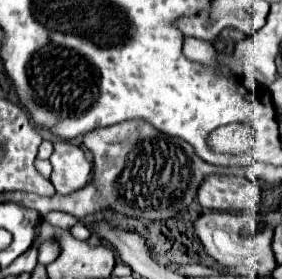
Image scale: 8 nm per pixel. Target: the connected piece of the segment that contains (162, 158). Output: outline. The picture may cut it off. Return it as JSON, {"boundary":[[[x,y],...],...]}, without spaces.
{"boundary":[[[145,121],[121,123],[105,129],[93,129],[83,137],[83,145],[93,153],[95,173],[93,187],[83,187],[77,193],[69,195],[53,195],[53,197],[37,197],[29,193],[19,193],[17,203],[23,207],[35,209],[41,217],[51,211],[73,213],[83,219],[89,213],[95,213],[105,207],[115,207],[117,211],[145,219],[145,221],[165,221],[185,209],[197,195],[197,187],[201,185],[205,175],[211,173],[231,173],[233,167],[213,167],[197,157],[193,145],[179,137],[169,137],[157,129],[153,129]]]}

